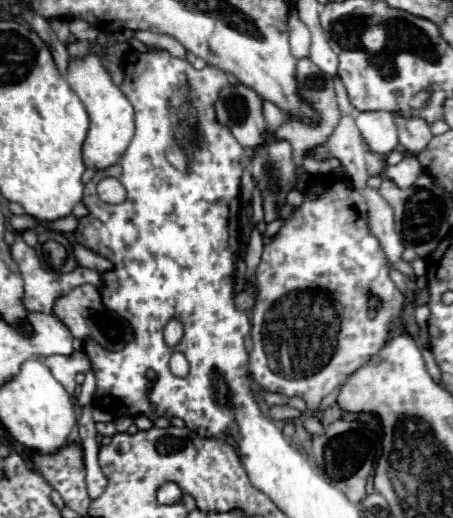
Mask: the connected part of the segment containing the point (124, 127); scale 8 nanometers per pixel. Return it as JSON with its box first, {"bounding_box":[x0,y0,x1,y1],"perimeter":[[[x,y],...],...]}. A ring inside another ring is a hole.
{"bounding_box":[64,55,134,169],"perimeter":[[[88,55],[86,59],[72,59],[64,77],[90,115],[90,129],[82,145],[84,165],[90,169],[106,169],[118,163],[134,135],[134,109],[124,93],[110,81],[110,75],[102,65],[102,57]]]}

